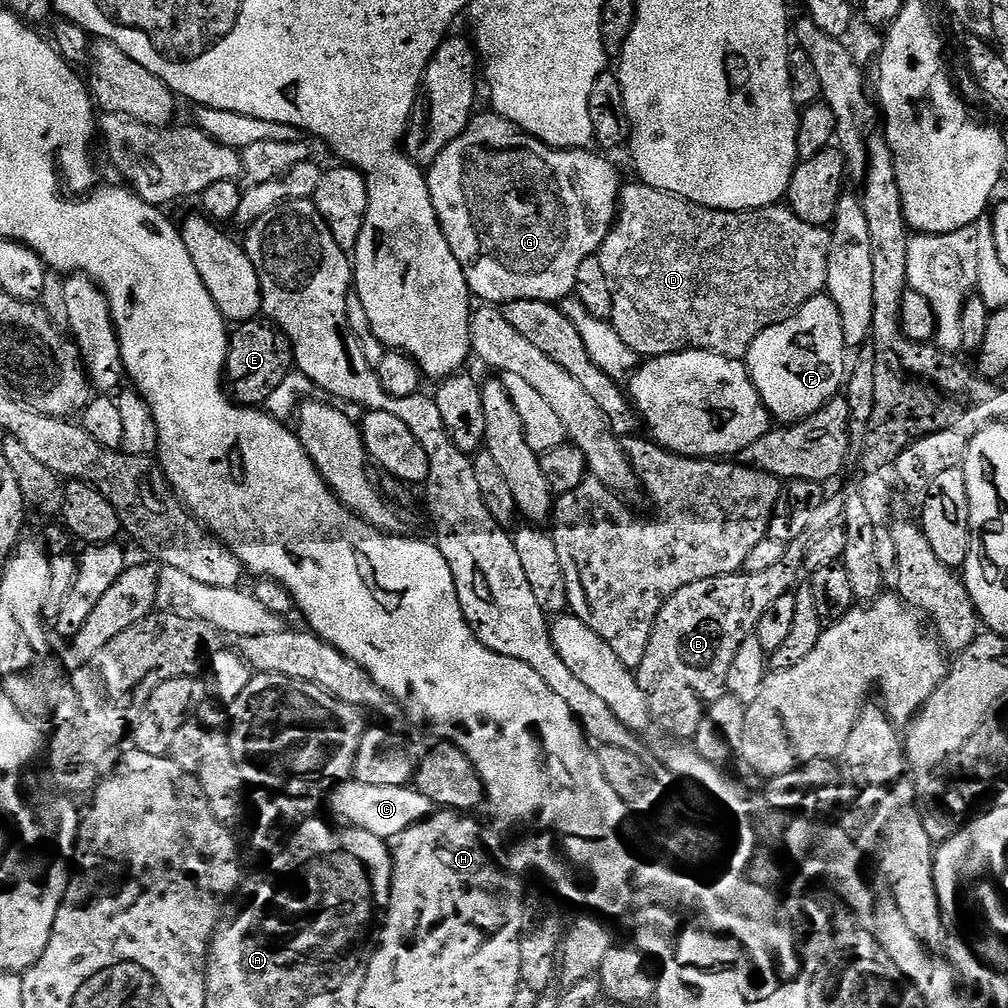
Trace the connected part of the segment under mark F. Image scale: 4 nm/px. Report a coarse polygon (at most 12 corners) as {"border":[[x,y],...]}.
{"border":[[821,294],[762,330],[746,363],[777,421],[841,395],[846,345]]}

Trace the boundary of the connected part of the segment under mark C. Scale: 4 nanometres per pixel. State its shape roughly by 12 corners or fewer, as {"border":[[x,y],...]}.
{"border":[[355,778],[328,798],[337,821],[385,842],[434,811],[426,794]]}

